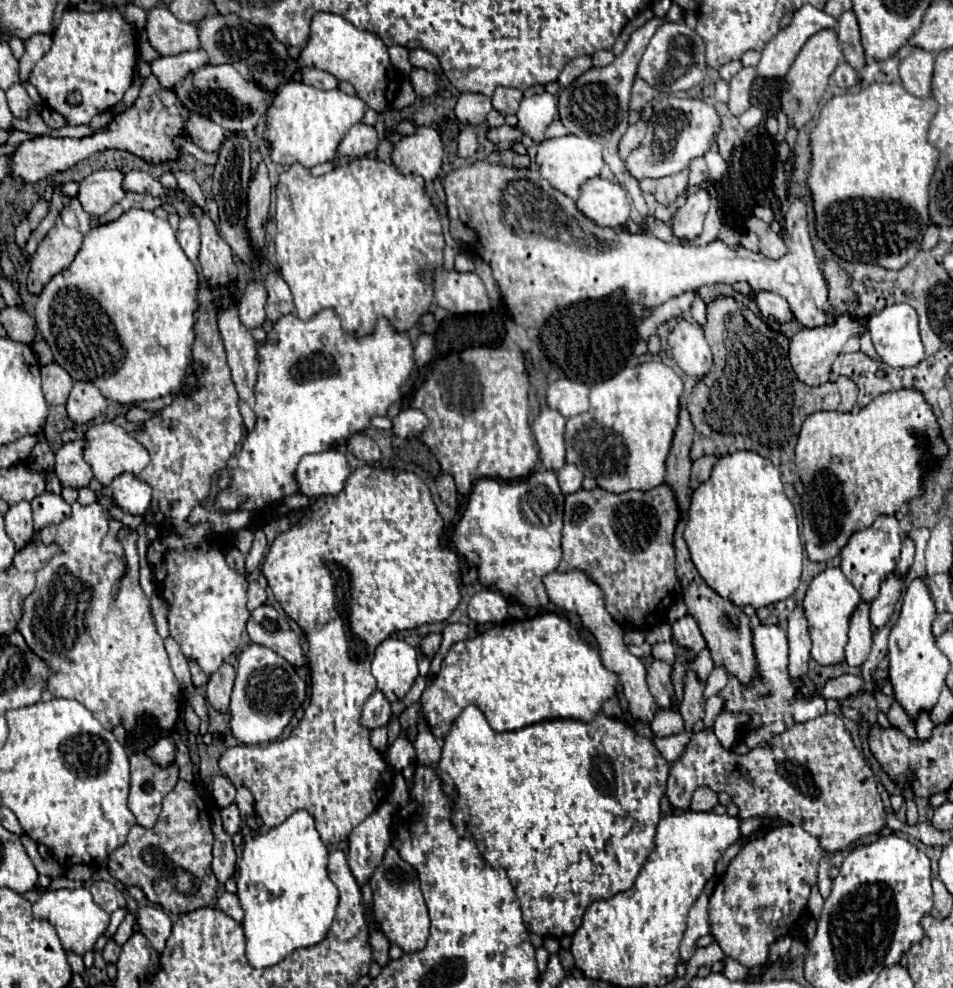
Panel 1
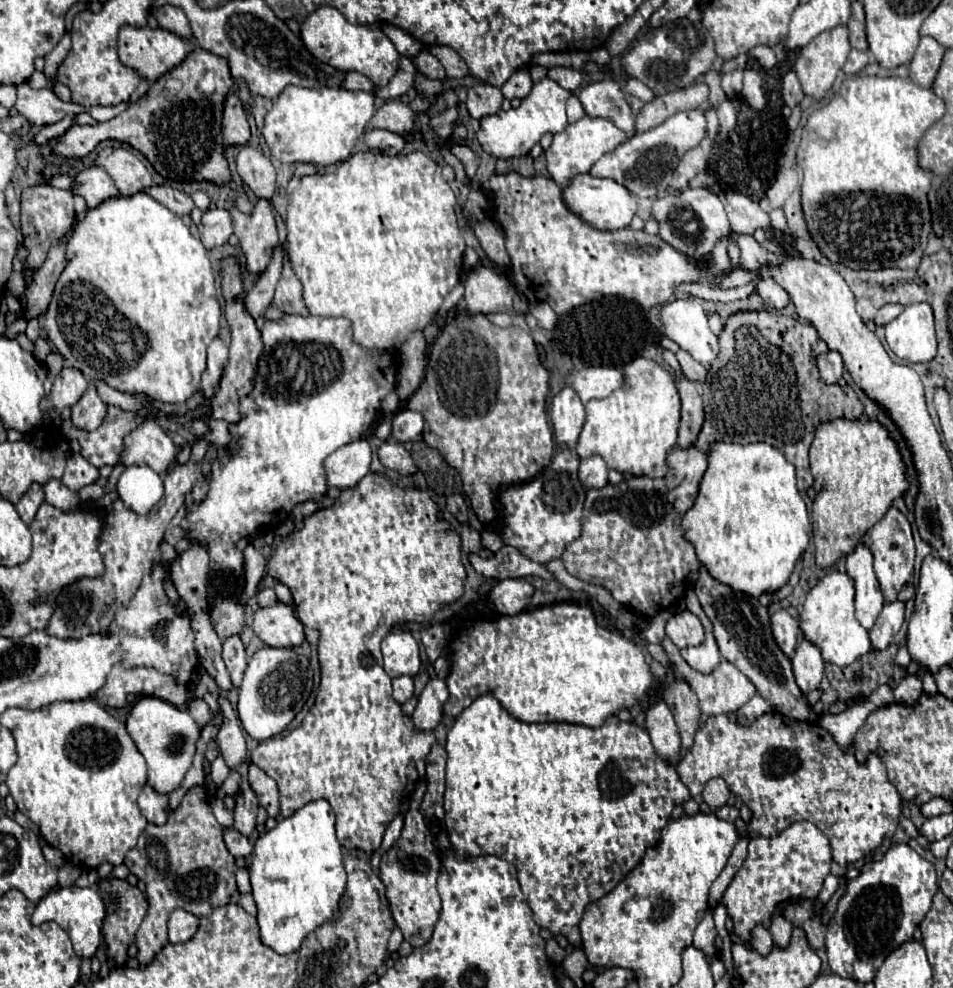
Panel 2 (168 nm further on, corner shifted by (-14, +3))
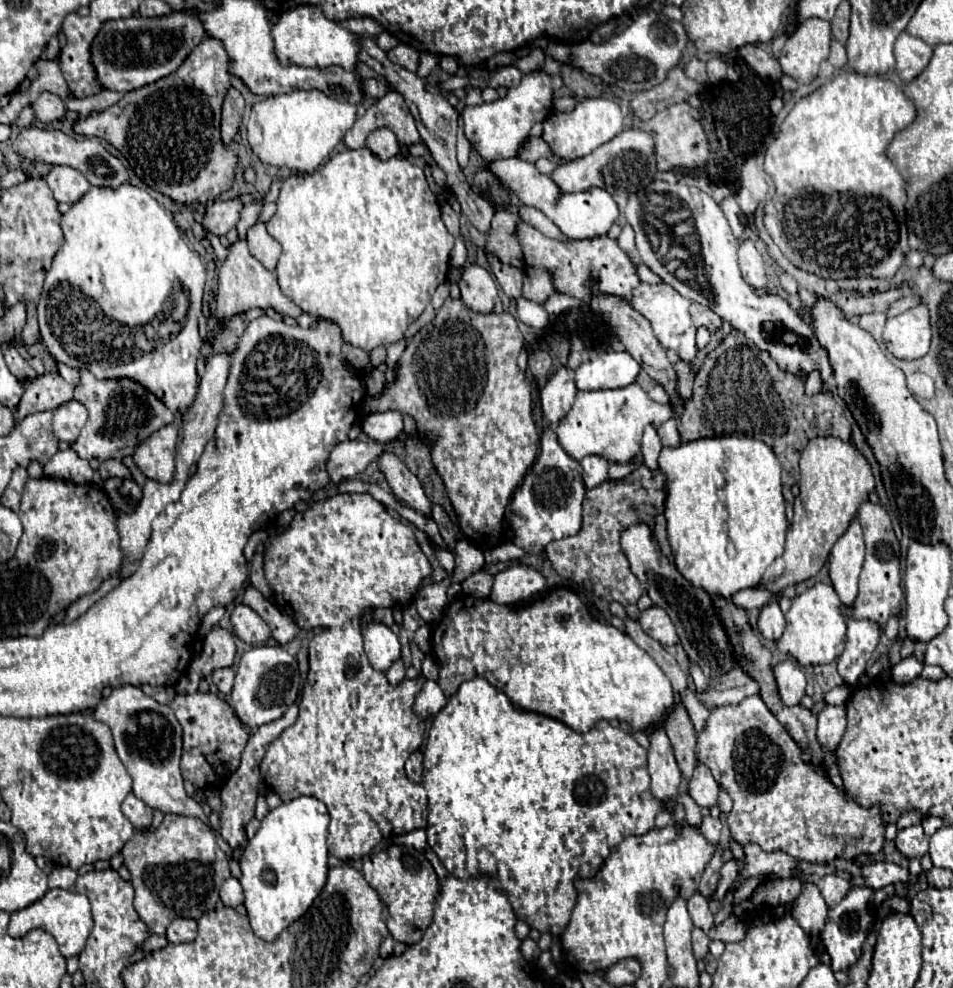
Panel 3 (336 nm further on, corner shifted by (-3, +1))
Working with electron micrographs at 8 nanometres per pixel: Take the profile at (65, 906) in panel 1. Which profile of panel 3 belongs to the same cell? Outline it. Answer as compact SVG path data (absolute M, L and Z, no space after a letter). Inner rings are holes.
M49 889L39 901L31 903L29 907L11 913L9 919L9 935L11 937L23 937L31 929L43 929L51 933L59 945L59 951L63 957L79 955L85 947L85 941L93 929L93 917L91 917L91 903L85 895L65 889Z

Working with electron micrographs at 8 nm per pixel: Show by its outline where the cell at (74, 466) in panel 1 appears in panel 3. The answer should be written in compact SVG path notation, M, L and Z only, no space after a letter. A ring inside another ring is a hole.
M79 369L79 383L73 399L83 403L89 411L89 419L81 429L79 439L73 443L73 449L83 459L123 459L133 455L139 443L151 433L173 423L173 413L165 407L165 403L133 379L97 379L91 371Z

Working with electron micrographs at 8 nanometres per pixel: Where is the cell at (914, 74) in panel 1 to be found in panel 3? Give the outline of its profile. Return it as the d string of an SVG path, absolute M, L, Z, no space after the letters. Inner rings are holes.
M901 33L895 41L895 59L897 59L897 75L909 83L915 79L929 63L933 55L933 47L923 39L913 37L909 33Z

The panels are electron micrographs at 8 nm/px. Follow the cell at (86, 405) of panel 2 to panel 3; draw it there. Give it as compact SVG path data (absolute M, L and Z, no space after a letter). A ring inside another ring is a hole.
M69 401L63 403L53 411L53 433L59 441L65 443L75 443L79 437L79 431L83 429L87 421L87 409L79 401Z

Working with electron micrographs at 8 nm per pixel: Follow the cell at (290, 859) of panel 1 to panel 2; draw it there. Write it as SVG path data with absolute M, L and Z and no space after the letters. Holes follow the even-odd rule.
M328 801L306 803L272 831L258 837L250 865L250 883L258 907L260 939L278 955L298 951L312 931L332 919L346 891L346 871Z

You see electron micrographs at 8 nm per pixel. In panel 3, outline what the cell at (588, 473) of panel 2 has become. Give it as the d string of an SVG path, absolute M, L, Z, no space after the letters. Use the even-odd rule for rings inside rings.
M589 455L581 461L583 465L583 481L587 489L593 489L597 485L601 485L605 479L609 479L607 469L609 469L609 461L603 459L601 455Z

